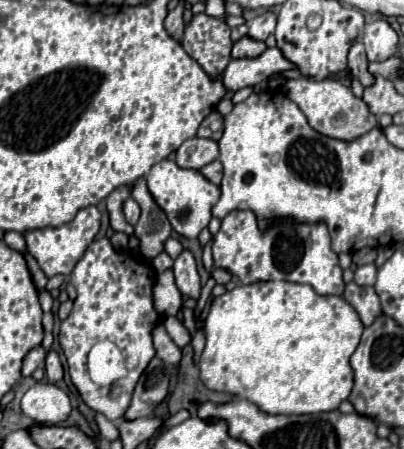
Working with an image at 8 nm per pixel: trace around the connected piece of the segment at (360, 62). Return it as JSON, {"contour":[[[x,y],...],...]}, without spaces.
{"contour":[[[354,39],[354,41],[352,41],[352,47],[350,47],[350,51],[348,51],[348,67],[350,67],[352,75],[354,75],[364,87],[374,83],[374,77],[366,71],[368,59],[366,59],[364,45],[362,45],[360,39]]]}

